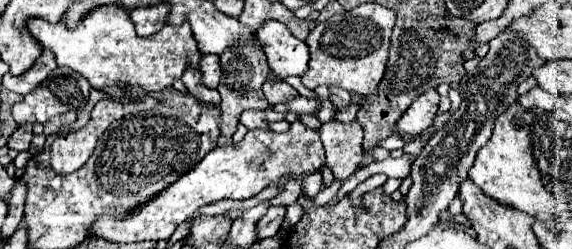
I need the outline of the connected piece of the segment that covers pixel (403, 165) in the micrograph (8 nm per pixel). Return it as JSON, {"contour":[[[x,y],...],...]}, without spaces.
{"contour":[[[403,154],[401,158],[396,159],[389,157],[387,160],[383,160],[383,162],[373,162],[370,165],[363,166],[343,184],[337,196],[331,199],[326,206],[327,208],[331,208],[331,206],[339,202],[345,194],[354,190],[358,184],[364,182],[374,174],[387,174],[389,178],[407,178],[411,166],[413,166],[413,156],[411,156],[411,154]]]}

